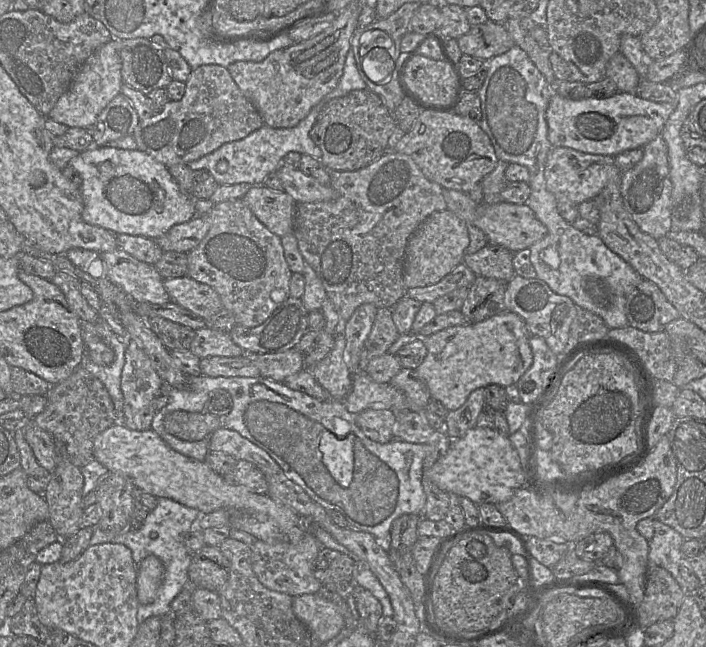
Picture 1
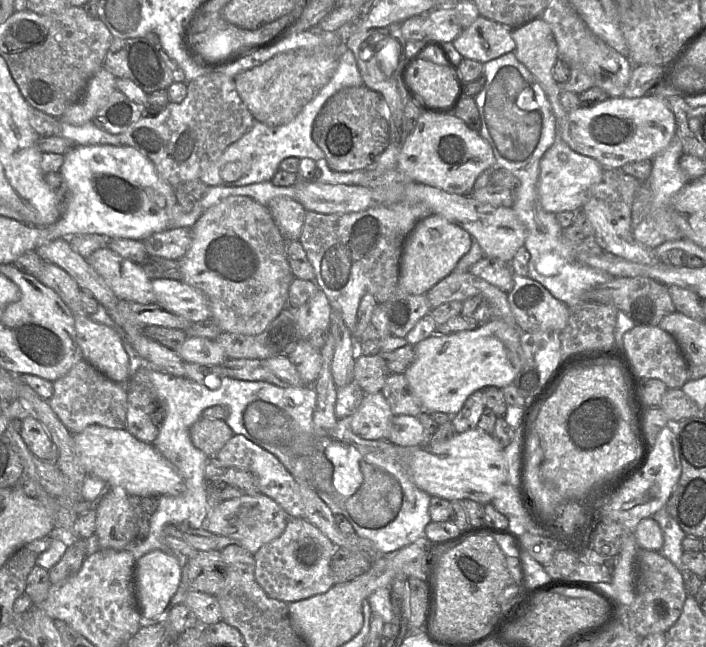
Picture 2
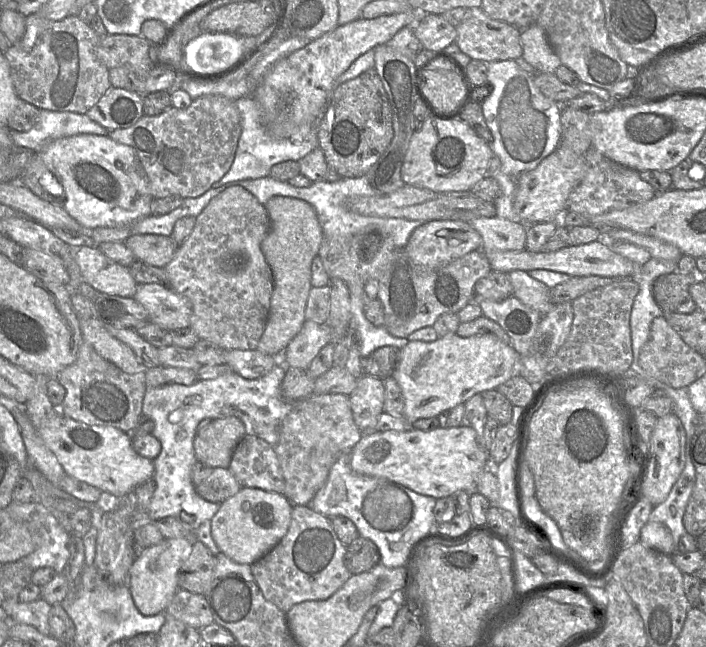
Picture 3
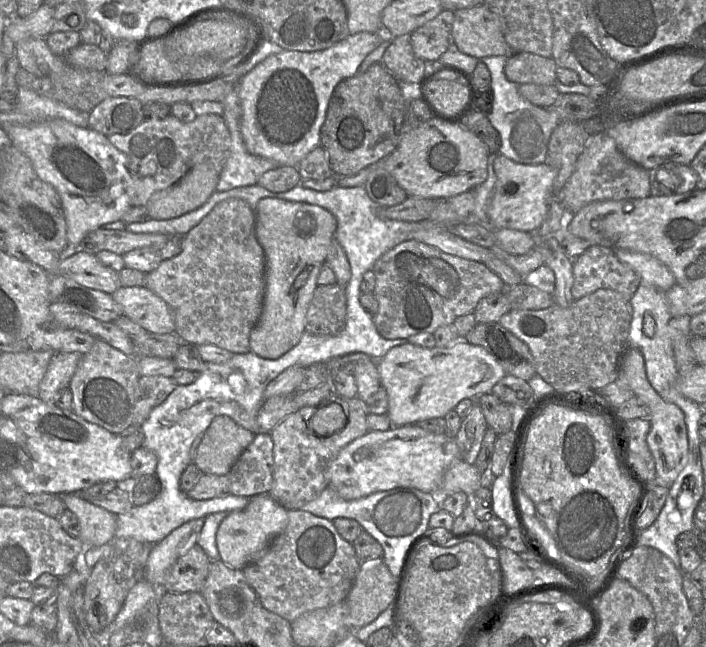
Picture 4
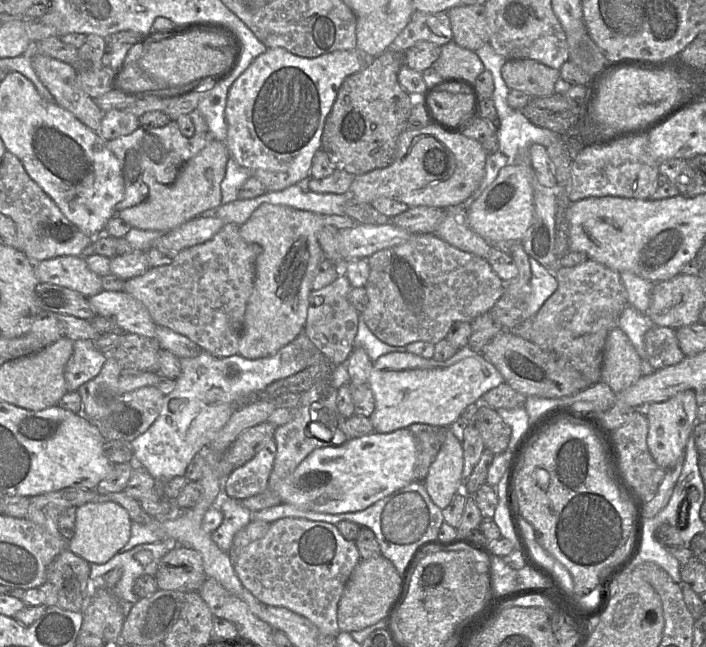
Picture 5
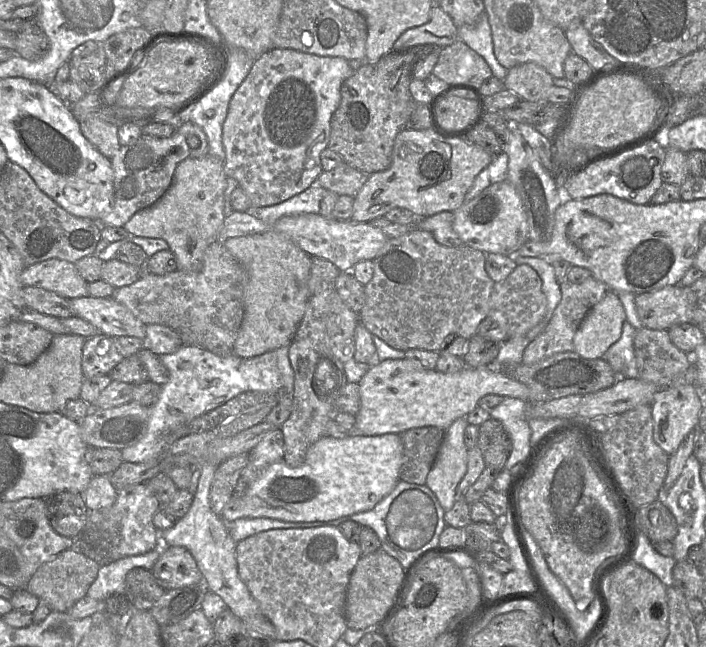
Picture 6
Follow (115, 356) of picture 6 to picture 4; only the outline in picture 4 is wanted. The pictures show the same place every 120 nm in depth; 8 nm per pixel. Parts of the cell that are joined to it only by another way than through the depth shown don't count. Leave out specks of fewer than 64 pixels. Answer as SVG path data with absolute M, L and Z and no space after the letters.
M55 352L40 383L37 397L43 402L55 404L59 392L69 387L82 355L79 352Z

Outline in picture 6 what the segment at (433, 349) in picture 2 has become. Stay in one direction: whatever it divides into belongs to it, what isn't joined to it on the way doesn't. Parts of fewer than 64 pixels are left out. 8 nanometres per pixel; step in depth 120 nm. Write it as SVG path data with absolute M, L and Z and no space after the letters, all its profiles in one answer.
M407 358L375 361L358 382L361 405L355 415L354 433L375 436L401 435L419 427L434 426L446 430L456 419L466 417L478 406L480 398L498 394L528 401L529 388L503 370L492 366L466 366L455 373L424 369Z

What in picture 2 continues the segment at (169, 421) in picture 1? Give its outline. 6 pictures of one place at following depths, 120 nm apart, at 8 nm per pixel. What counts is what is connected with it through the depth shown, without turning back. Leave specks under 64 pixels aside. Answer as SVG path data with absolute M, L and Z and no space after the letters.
M200 417L189 430L192 444L209 458L218 452L234 435L224 420Z

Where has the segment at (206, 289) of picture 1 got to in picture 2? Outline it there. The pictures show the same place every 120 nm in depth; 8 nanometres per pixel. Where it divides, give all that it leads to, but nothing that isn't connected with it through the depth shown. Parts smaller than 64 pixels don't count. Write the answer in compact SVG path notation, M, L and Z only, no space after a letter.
M152 279L156 303L165 310L190 323L211 318L211 308L206 296L182 280Z

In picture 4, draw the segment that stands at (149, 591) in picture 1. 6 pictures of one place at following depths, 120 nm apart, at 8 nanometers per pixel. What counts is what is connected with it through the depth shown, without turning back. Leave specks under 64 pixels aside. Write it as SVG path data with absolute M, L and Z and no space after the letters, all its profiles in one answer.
M205 518L191 520L173 530L163 540L153 545L144 566L143 580L162 587L174 562L197 544Z

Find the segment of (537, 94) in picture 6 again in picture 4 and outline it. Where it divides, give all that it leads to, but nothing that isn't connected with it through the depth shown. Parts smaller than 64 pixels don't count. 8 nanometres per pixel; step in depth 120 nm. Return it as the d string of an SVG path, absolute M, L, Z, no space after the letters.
M513 53L507 58L505 76L513 83L554 85L557 65L552 58L532 53Z

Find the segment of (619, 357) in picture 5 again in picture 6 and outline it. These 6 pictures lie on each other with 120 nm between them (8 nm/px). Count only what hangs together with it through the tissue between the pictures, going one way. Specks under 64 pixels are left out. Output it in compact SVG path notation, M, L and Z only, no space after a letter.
M608 292L586 315L579 325L573 339L574 352L585 359L602 358L608 348L620 338L626 314L618 294Z

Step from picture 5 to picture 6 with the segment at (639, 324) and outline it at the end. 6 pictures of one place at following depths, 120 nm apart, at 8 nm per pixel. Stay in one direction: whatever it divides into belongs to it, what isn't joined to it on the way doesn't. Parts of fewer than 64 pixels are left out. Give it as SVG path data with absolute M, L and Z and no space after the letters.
M627 320L623 323L622 334L604 353L606 360L619 377L638 378L637 362L634 352L635 329Z

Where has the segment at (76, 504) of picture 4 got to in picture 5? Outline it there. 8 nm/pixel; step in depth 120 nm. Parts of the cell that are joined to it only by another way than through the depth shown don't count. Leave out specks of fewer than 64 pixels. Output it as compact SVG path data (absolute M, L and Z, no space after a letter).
M115 502L85 503L77 507L75 533L67 549L90 564L103 564L126 545L131 536L131 524L128 511Z

